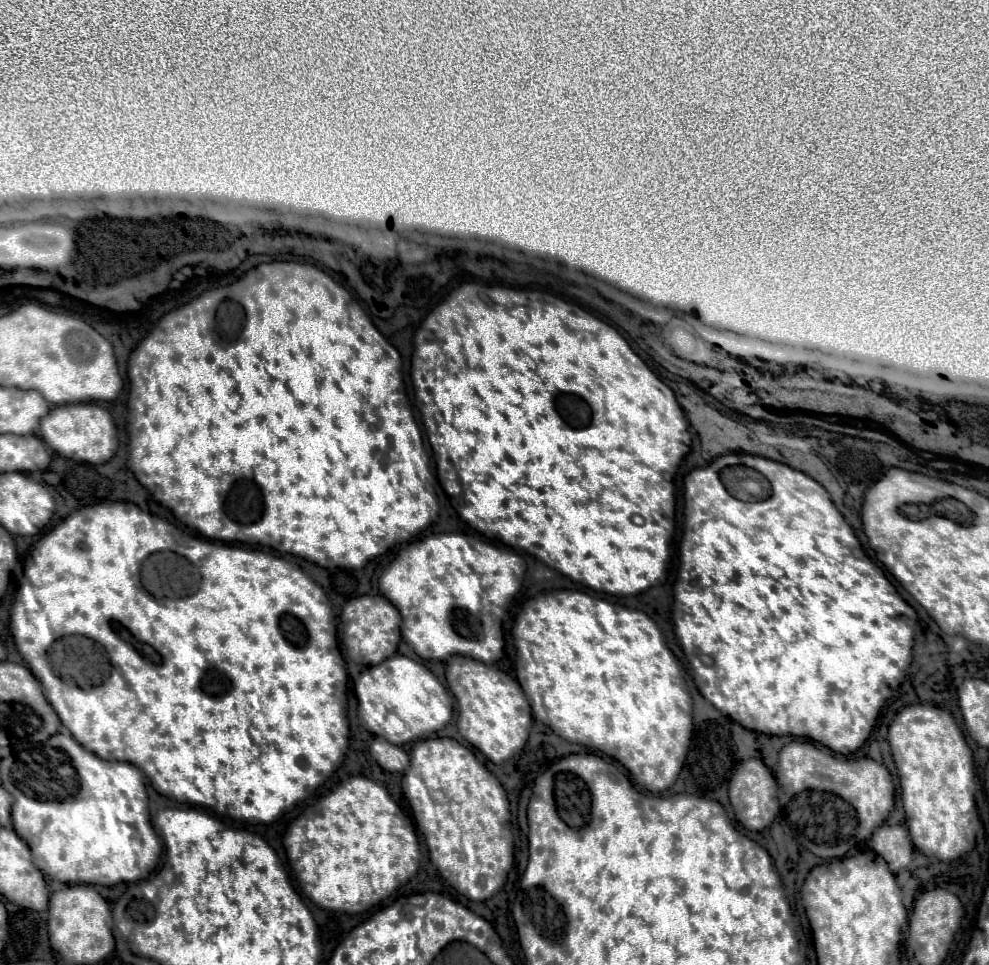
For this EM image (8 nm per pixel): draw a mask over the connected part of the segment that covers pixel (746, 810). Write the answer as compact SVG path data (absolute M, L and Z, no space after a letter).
M749 759L739 765L737 773L729 781L729 801L735 809L737 821L749 831L763 831L781 811L777 803L777 783L761 759Z

